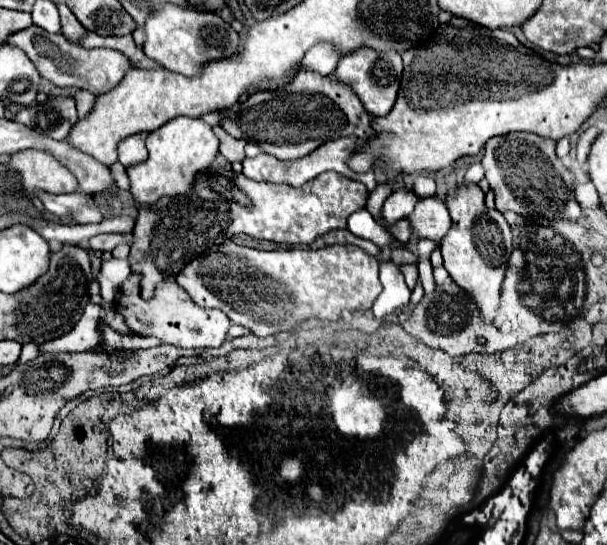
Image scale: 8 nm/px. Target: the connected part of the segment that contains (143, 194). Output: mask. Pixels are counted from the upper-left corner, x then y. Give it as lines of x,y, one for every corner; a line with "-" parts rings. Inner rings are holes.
173,118
171,122
163,124
159,130
151,132
147,136
147,150
149,150
149,156
145,162
137,164
137,166
129,166
127,168
127,176
129,176
129,182
131,182
131,196
137,204
141,206
153,206
159,198
163,196
181,196
181,194
189,194
191,188
193,188
193,178
201,172
201,170
207,170
213,162
213,158
217,156
217,150
219,148
219,140
217,136
213,134
211,126
205,124
201,118

